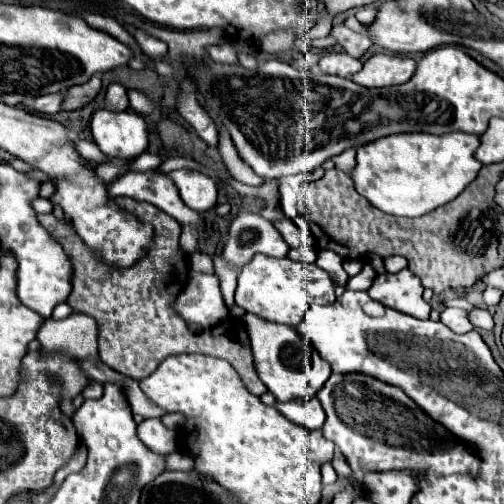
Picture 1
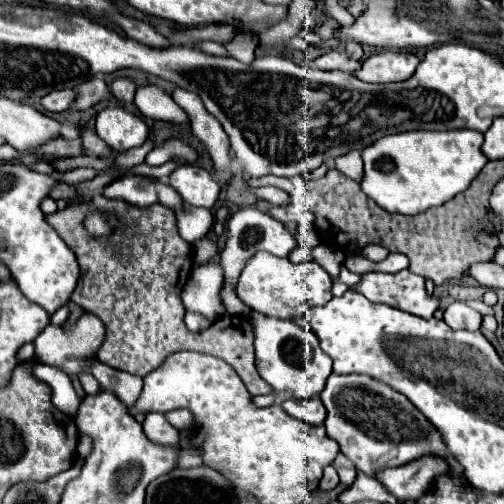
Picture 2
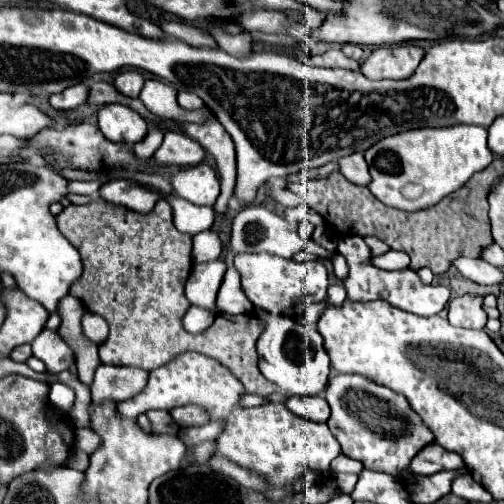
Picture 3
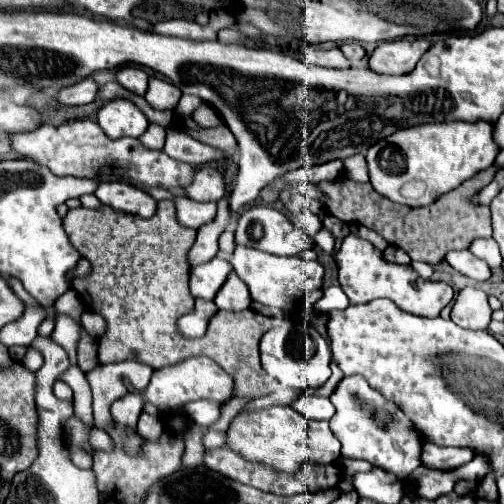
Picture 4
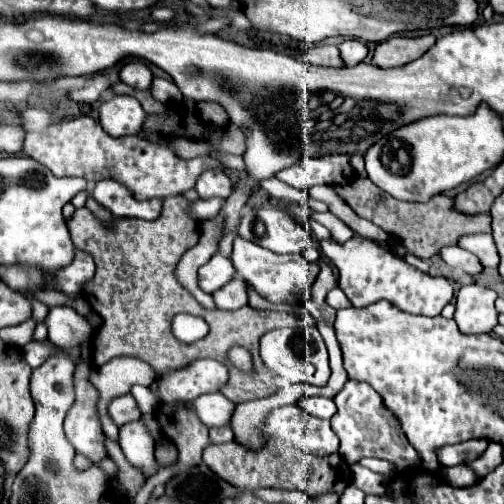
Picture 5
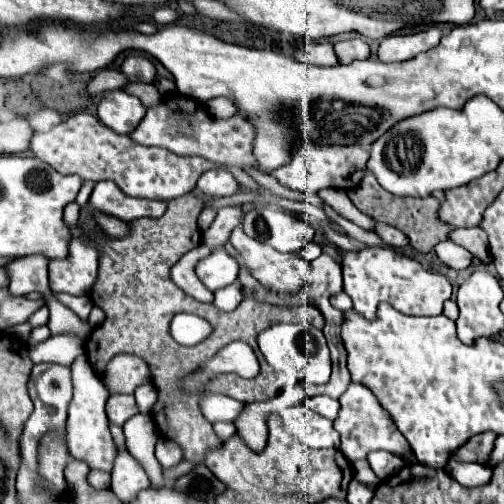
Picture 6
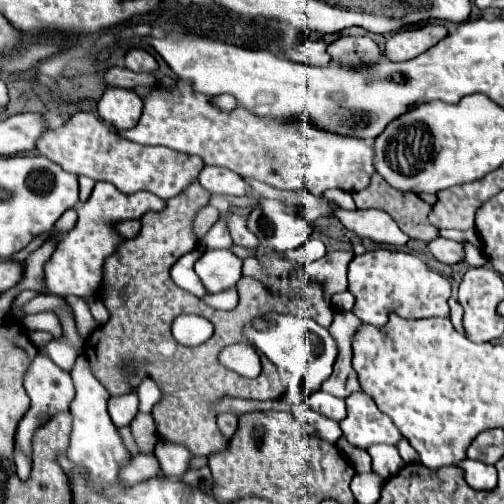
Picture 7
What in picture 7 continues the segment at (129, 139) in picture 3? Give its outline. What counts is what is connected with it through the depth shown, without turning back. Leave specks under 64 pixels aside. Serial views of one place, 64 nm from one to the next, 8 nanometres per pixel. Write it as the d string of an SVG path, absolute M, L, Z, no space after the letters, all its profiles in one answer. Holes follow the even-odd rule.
M106 88L98 100L98 114L116 130L128 130L134 128L134 124L140 120L142 106L144 102L132 90Z

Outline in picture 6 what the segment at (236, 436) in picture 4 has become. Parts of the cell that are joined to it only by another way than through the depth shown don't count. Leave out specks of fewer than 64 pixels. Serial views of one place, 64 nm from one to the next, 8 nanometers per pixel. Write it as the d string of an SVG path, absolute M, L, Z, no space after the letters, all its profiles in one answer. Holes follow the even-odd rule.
M304 404L280 410L278 420L288 434L298 436L298 440L304 442L308 448L320 450L340 446L340 436L332 428L332 420L314 414Z

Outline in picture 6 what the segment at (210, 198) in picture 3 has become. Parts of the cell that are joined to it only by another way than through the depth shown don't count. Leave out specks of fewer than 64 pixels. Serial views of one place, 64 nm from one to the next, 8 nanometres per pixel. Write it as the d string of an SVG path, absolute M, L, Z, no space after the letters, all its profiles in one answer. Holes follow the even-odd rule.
M208 170L200 176L198 180L198 188L208 196L208 198L216 198L216 196L232 196L238 190L238 182L236 178L226 172L226 170Z

